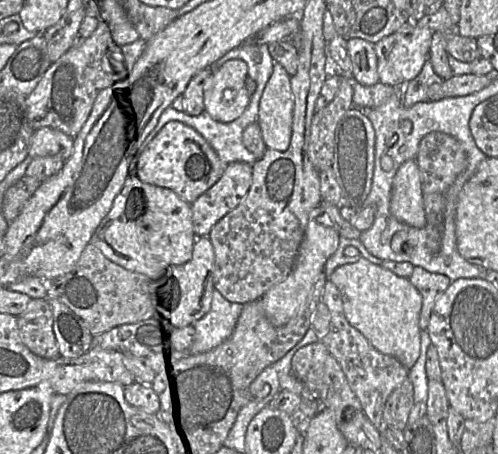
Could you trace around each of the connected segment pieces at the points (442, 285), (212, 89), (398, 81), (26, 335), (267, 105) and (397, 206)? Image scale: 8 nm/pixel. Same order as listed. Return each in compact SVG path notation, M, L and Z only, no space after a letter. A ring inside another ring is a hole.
M414 267L408 279L422 296L419 328L426 330L435 302L443 295L452 281L443 274L430 273L421 267Z
M241 59L225 62L213 73L210 87L204 93L204 112L216 121L229 123L242 115L250 102L249 90L246 87L248 67Z
M416 21L404 24L397 31L374 44L380 83L394 87L413 80L428 59L431 39L435 31L431 31L427 27L418 27L414 22Z
M31 298L17 321L21 341L33 354L45 359L60 357L52 330L51 308L45 299Z
M274 62L258 106L257 122L263 141L267 148L277 151L287 150L291 140L294 96L290 79L286 70Z
M416 159L400 165L392 181L391 214L400 222L415 228L426 225L420 171Z

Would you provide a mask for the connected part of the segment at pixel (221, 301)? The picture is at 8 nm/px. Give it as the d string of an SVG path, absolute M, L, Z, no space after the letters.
M214 289L210 310L193 324L196 329L195 341L187 354L211 351L229 339L243 308L244 304L230 302Z

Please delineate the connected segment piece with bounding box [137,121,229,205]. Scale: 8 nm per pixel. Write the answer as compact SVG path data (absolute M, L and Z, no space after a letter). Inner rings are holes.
M171 121L161 129L139 168L137 178L146 184L169 189L192 205L219 180L228 165L194 128L179 121Z

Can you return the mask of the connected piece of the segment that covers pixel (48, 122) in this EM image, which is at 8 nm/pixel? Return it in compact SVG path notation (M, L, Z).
M97 21L93 33L79 46L71 47L58 60L51 63L33 91L26 96L26 115L32 130L50 127L74 138L91 111L97 95L114 85L124 74L125 54L103 24Z

